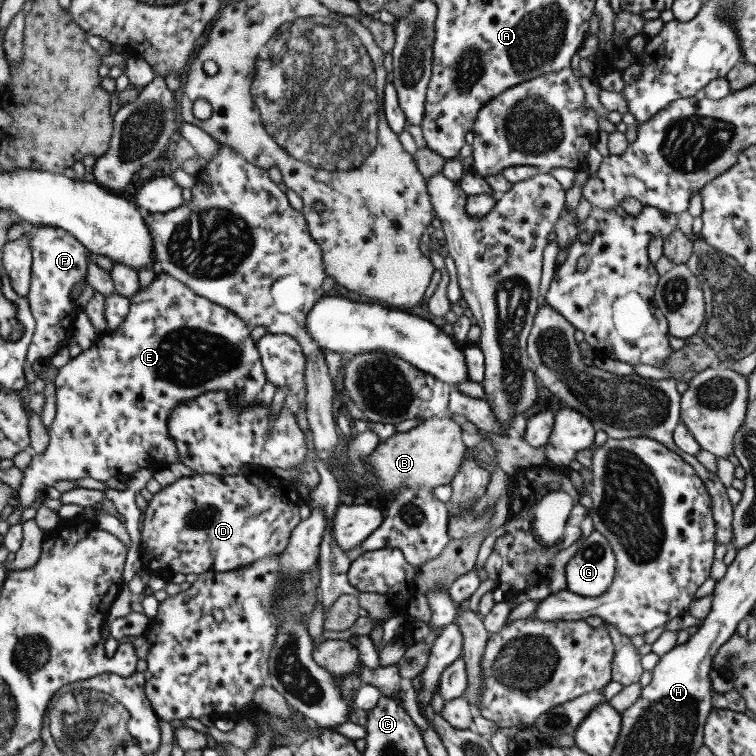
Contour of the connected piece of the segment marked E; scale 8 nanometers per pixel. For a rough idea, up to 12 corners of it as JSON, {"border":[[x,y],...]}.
{"border":[[165,273],[55,379],[21,511],[178,462],[168,418],[267,379],[251,328]]}

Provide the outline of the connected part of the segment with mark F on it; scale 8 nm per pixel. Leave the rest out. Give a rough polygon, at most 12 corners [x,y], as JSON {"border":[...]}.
{"border":[[28,226],[27,361],[48,361],[73,336],[72,287],[89,251],[62,228]]}

